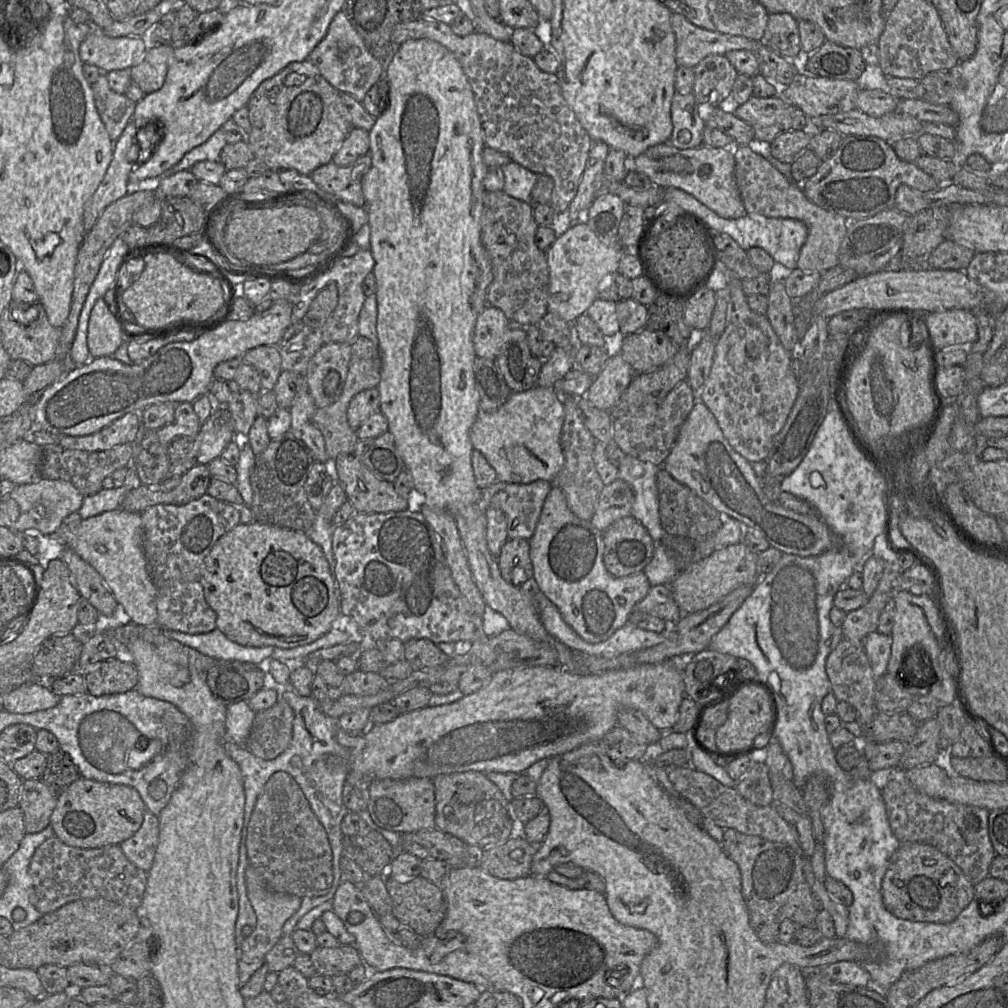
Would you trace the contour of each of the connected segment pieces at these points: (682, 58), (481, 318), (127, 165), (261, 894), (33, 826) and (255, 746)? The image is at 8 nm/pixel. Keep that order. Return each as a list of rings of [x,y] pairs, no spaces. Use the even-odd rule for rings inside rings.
[[[672,12],[671,26],[676,38],[678,66],[695,67],[709,55],[725,55],[731,50],[755,51],[761,40],[711,31],[691,23],[685,16]]]
[[[487,306],[477,317],[473,344],[478,357],[494,360],[498,355],[506,330],[511,322],[499,308]]]
[[[131,120],[115,141],[113,157],[103,180],[85,205],[83,226],[89,231],[105,208],[124,197],[132,189],[130,175],[138,164],[140,146],[138,129]]]
[[[249,864],[245,872],[247,896],[257,916],[256,926],[241,943],[240,959],[245,962],[264,959],[283,935],[284,923],[298,910],[302,898],[286,893],[269,890],[261,880],[256,870]]]
[[[41,779],[23,781],[18,807],[24,813],[26,833],[40,832],[50,825],[59,792]]]
[[[282,699],[256,713],[245,748],[263,760],[283,753],[292,740],[294,712]]]

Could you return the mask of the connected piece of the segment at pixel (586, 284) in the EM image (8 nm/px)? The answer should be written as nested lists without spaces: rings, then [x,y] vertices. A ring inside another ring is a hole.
[[[584,223],[574,224],[564,234],[557,236],[552,246],[546,251],[550,276],[548,312],[558,315],[569,323],[574,323],[580,315],[585,314],[593,301],[598,298],[605,284],[615,273],[618,273],[622,251],[618,243],[602,242]]]

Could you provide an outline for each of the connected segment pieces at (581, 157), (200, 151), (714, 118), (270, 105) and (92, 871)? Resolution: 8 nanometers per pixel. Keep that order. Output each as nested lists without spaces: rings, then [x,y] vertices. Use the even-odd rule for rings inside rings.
[[[415,19],[397,24],[391,33],[391,42],[402,44],[412,39],[430,39],[446,47],[459,61],[474,94],[477,112],[484,131],[485,146],[508,155],[526,169],[551,177],[554,188],[549,205],[556,214],[568,207],[574,199],[586,167],[594,141],[582,127],[575,113],[563,97],[559,79],[554,73],[541,71],[533,58],[521,54],[511,42],[496,40],[483,33],[456,35],[449,24],[433,19]]]
[[[222,128],[218,129],[206,142],[187,152],[183,158],[167,173],[174,174],[183,170],[190,170],[200,161],[220,162],[220,154],[227,144]]]
[[[714,107],[706,120],[707,127],[717,128],[730,136],[738,145],[755,143],[753,127],[733,113],[725,113]]]
[[[309,60],[293,62],[273,77],[264,80],[246,106],[252,127],[246,142],[255,159],[262,160],[274,171],[296,170],[308,176],[320,166],[330,163],[353,128],[347,108],[341,102],[340,93],[344,92],[334,88]]]
[[[56,836],[45,840],[35,850],[29,874],[33,883],[31,903],[42,914],[78,899],[92,898],[105,898],[136,910],[147,885],[147,872],[136,867],[119,845],[79,848],[66,845]]]

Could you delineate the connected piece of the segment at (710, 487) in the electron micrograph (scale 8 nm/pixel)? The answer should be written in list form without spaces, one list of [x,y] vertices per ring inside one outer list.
[[[700,400],[682,424],[670,454],[660,468],[721,514],[727,514],[750,529],[760,531],[770,547],[782,553],[815,556],[841,545],[840,539],[818,515],[787,509],[766,495],[763,480],[756,474],[751,462],[732,448],[715,416]]]

